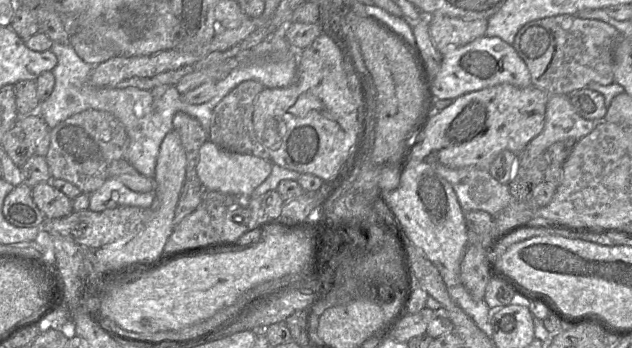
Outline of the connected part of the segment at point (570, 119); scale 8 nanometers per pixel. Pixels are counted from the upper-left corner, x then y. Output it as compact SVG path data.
M549 95L543 130L521 152L525 157L536 157L546 152L553 143L566 139L579 140L597 126L596 121L579 116L568 95Z

